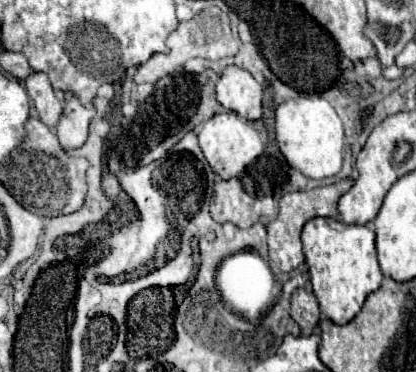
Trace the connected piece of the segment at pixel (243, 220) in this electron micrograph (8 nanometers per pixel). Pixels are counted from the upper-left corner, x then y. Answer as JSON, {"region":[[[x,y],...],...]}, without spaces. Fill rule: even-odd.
{"region":[[[237,178],[215,182],[211,216],[221,224],[233,222],[239,228],[249,228],[255,224],[253,198],[243,190],[243,184]]]}

